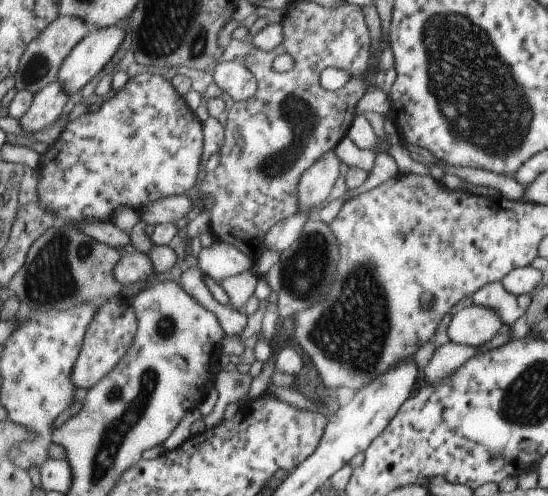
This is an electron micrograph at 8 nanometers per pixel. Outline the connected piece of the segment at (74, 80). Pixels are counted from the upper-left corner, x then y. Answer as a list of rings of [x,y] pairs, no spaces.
[[[118,26],[92,30],[79,41],[59,69],[57,81],[67,95],[80,93],[82,88],[113,59],[123,45],[125,31]]]

